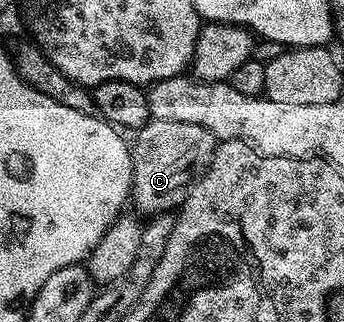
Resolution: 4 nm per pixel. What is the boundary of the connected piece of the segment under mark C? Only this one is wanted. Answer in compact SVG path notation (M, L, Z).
M151 120L143 129L136 131L134 138L137 139L132 139L131 142L133 156L131 206L134 206L132 209L141 216L176 211L185 201L189 187L208 170L219 141L214 134L207 132L207 128L199 128L199 124L178 124L176 120Z

